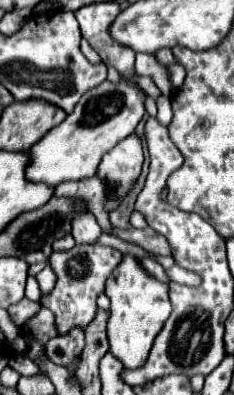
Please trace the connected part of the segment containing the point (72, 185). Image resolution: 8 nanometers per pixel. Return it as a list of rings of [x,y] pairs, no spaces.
[[[97,176],[79,180],[79,182],[63,182],[63,184],[55,186],[55,196],[57,198],[59,196],[73,196],[73,198],[81,200],[89,208],[89,212],[93,212],[93,216],[97,218],[97,222],[103,228],[103,232],[113,228],[113,224],[109,222],[107,210],[103,210],[105,186]]]

